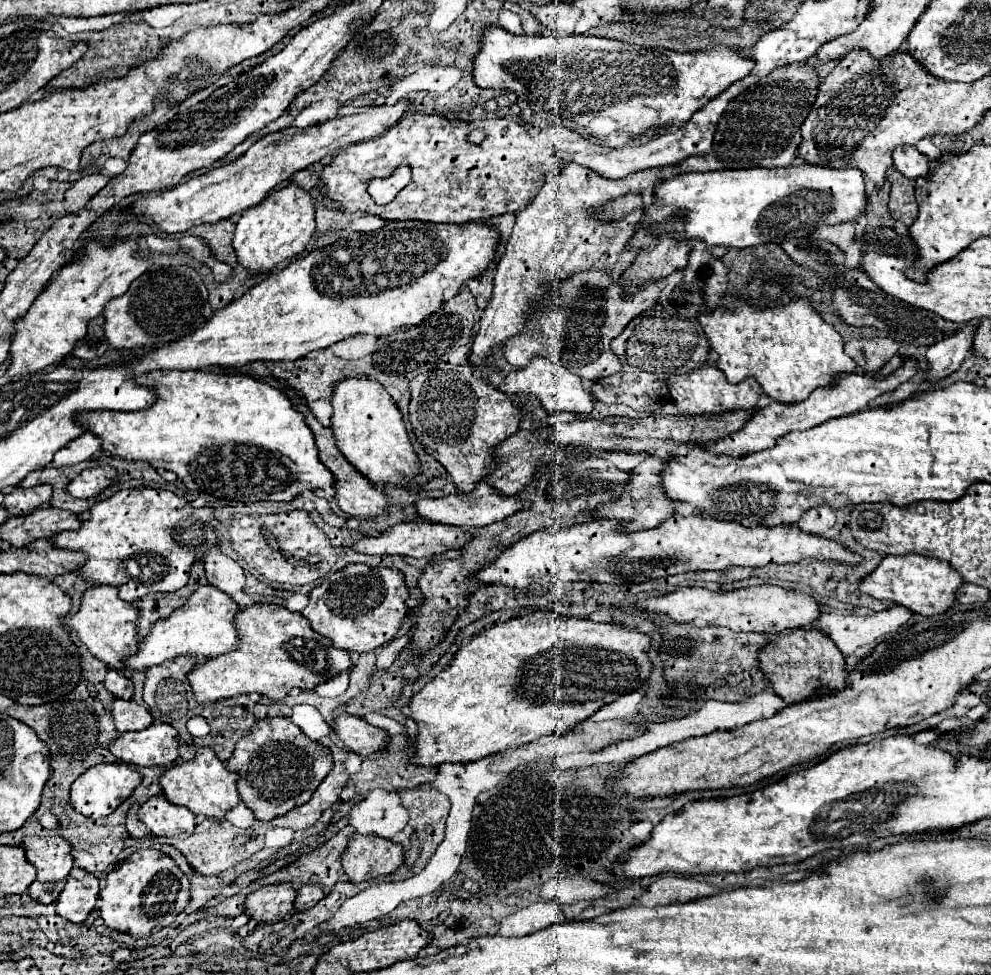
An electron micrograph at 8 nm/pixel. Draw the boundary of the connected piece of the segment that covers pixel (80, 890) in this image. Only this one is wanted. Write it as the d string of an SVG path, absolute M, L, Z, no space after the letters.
M74 867L66 879L66 887L58 895L56 911L66 921L82 923L94 909L98 893L98 879L92 873Z

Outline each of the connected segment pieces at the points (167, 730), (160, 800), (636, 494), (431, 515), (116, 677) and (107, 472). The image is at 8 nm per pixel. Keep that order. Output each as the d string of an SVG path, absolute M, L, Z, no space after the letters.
M154 721L150 727L138 733L122 733L110 751L118 761L138 767L168 765L178 759L178 731L168 723Z
M150 797L140 809L138 819L152 835L166 835L186 839L194 831L194 813L186 807L170 803L166 797Z
M646 457L632 473L630 473L630 485L632 489L622 491L614 503L606 503L606 507L598 507L594 513L594 519L614 519L618 523L618 531L640 531L648 527L656 527L658 523L666 521L674 511L674 501L662 495L660 487L660 471L662 471L662 457Z
M480 481L474 487L474 491L470 491L470 493L454 493L454 495L440 497L440 499L418 499L414 503L414 509L418 511L418 515L422 519L432 521L432 523L458 525L458 527L466 527L466 529L476 529L476 527L492 525L496 521L502 521L502 519L510 517L512 513L516 513L516 511L520 511L524 507L526 507L526 503L518 501L516 497L502 497L486 481Z
M116 669L108 671L108 675L104 679L104 687L120 699L132 699L132 693L134 693L134 683Z
M102 465L102 467L94 467L94 469L84 469L80 475L76 475L68 485L66 491L70 491L70 495L74 497L94 497L98 493L102 493L108 485L112 485L112 481L116 479L116 471L114 467Z

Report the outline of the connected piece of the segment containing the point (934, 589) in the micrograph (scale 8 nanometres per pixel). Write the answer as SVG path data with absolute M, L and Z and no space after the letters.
M916 553L908 555L886 555L880 565L858 585L862 593L876 599L890 599L904 605L918 615L940 615L946 613L954 603L954 593L962 585L962 577L946 563L934 557L924 557Z

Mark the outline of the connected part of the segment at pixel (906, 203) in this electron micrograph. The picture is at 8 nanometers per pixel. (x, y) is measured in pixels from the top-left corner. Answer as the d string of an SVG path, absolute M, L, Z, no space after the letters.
M892 171L888 175L888 181L892 183L892 191L890 191L890 215L896 221L902 221L904 225L912 225L916 221L918 215L918 205L914 199L914 181L906 179L902 173Z

